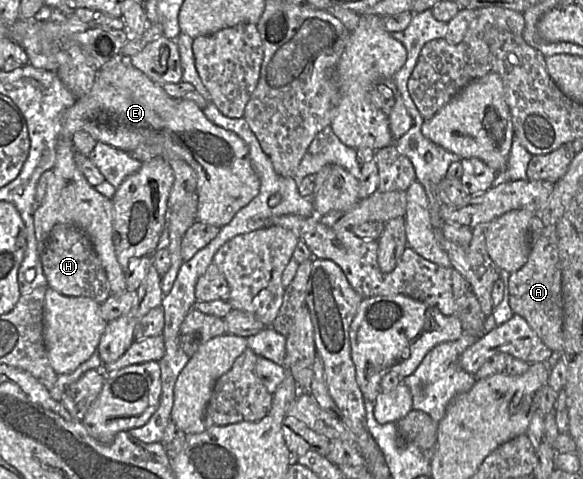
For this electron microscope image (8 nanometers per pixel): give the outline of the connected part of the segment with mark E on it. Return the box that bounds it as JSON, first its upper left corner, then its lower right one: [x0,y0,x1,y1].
[59,53,260,228]

